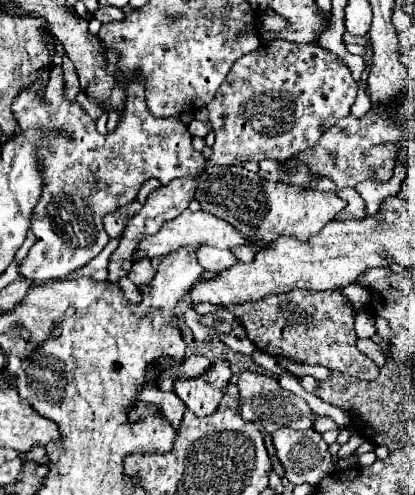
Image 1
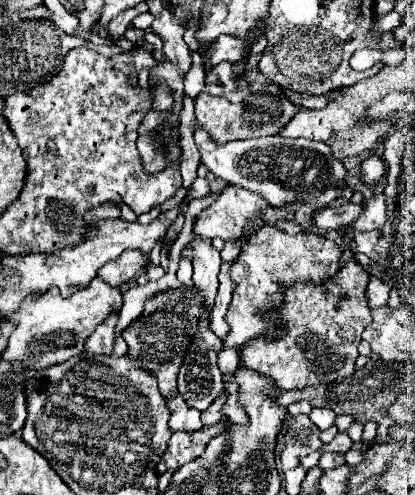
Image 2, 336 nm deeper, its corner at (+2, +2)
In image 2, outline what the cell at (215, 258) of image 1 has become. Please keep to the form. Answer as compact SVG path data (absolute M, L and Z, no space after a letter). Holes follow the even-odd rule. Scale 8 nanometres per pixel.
M237 240L237 242L213 242L213 246L219 250L219 254L221 254L221 260L223 262L235 262L237 258L239 258L239 252L241 252L241 240Z

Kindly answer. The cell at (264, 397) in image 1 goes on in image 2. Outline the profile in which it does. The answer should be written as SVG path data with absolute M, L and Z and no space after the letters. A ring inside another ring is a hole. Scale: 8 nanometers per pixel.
M299 414L285 420L285 434L283 434L285 450L281 454L283 470L293 468L303 456L321 448L319 432L321 430L309 420L307 414Z

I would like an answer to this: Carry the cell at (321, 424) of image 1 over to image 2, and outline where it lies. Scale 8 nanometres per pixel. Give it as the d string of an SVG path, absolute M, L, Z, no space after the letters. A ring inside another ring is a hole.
M324 452L322 453L318 466L326 471L329 469L337 468L345 464L345 454L343 453L332 453L332 452Z

